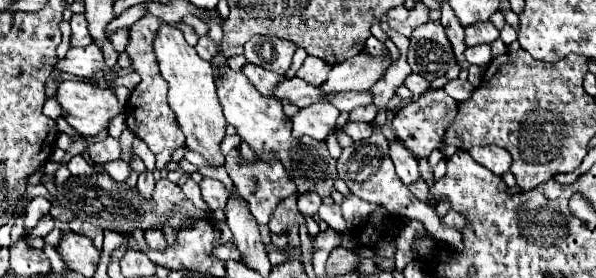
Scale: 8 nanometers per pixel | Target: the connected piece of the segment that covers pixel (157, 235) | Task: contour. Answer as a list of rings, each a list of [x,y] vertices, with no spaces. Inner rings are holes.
[[[147,230],[145,232],[145,240],[155,250],[165,250],[167,248],[167,240],[165,240],[163,230]]]

